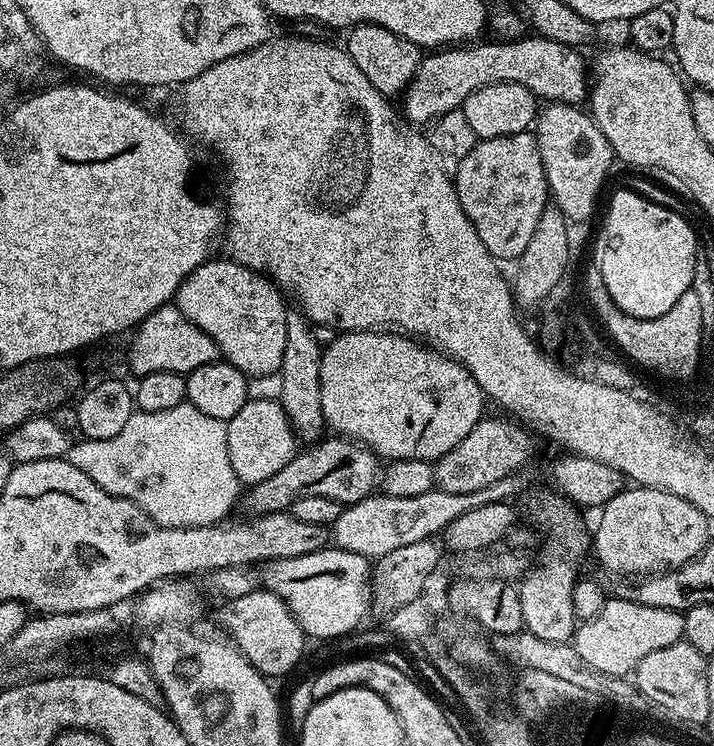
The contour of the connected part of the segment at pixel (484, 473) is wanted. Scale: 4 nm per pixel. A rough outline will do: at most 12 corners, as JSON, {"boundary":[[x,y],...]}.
{"boundary":[[481,418],[435,461],[435,487],[470,494],[521,471],[529,433]]}

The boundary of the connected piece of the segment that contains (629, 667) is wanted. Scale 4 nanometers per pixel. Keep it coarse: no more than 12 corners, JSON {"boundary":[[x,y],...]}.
{"boundary":[[608,598],[577,627],[578,658],[631,677],[683,638],[684,613]]}

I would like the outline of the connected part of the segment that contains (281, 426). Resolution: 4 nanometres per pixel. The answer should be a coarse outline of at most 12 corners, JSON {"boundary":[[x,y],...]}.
{"boundary":[[250,398],[226,421],[241,485],[266,482],[296,457],[279,399]]}

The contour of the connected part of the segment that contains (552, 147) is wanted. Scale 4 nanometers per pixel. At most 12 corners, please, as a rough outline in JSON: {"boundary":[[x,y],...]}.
{"boundary":[[575,104],[539,109],[534,135],[551,203],[588,220],[614,165]]}

